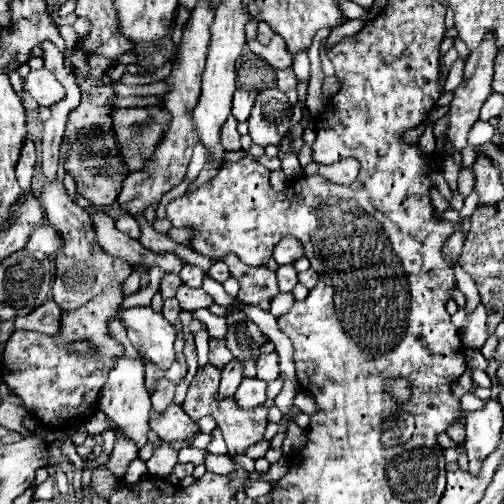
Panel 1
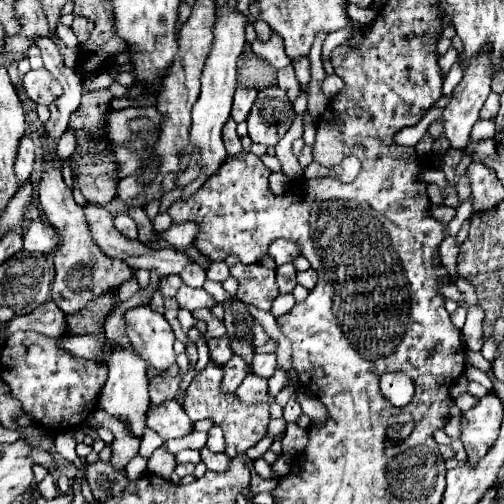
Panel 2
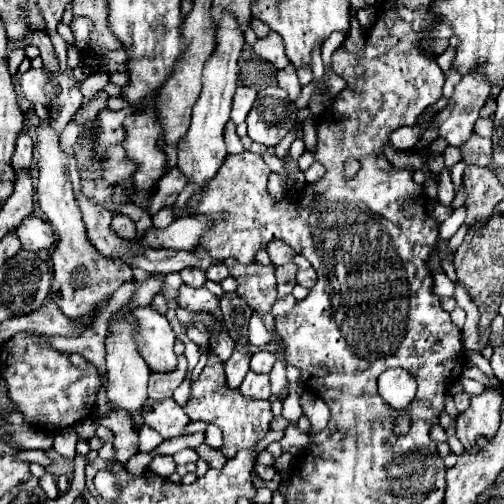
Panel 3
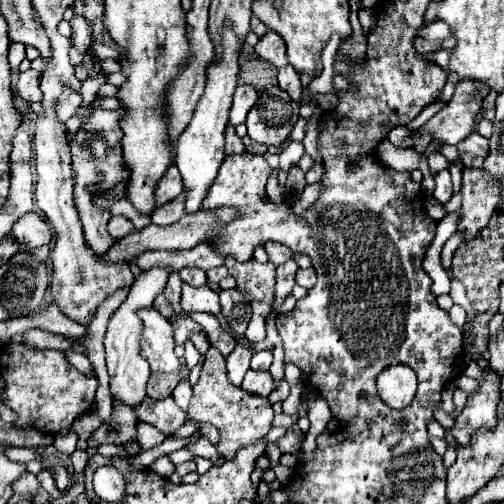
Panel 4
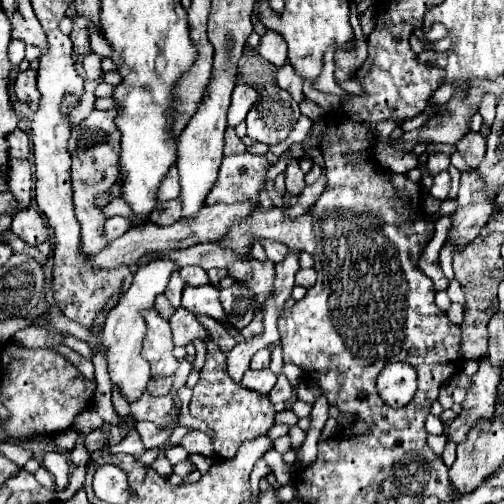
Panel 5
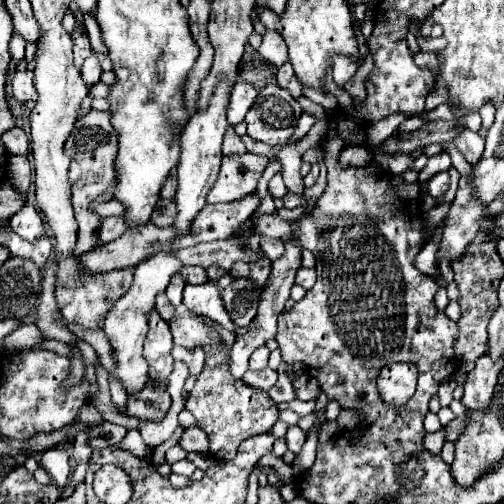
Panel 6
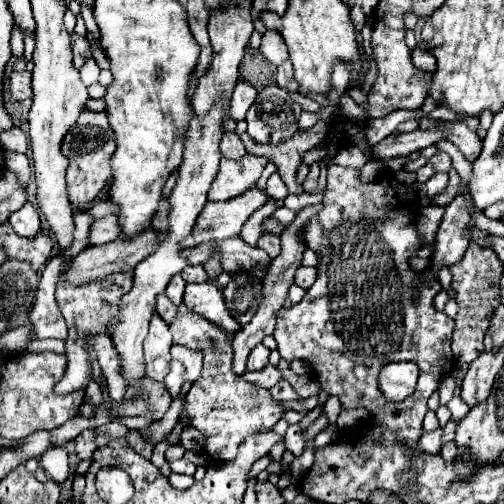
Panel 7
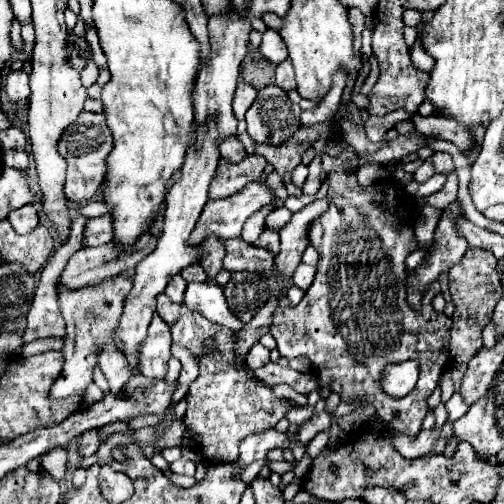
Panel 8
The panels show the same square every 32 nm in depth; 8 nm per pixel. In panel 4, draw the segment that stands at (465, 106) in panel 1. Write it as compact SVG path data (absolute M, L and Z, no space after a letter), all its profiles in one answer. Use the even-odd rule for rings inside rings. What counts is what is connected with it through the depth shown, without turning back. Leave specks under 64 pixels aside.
M460 80L452 100L432 120L428 120L428 132L446 144L460 144L474 132L474 122L486 96L488 88L478 80Z

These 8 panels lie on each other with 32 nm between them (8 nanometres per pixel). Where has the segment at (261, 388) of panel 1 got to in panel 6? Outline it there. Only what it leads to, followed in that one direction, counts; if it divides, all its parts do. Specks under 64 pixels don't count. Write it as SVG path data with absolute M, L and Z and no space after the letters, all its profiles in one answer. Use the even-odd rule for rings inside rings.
M264 368L264 370L258 370L258 372L248 370L242 378L244 384L258 388L258 390L264 390L264 392L268 392L276 384L276 380L278 380L278 372L274 372L272 368Z

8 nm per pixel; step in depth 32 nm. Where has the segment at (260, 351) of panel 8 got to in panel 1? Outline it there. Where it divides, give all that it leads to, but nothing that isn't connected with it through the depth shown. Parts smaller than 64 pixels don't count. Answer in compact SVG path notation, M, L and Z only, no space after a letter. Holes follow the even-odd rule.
M276 352L262 354L258 358L258 366L256 368L258 368L258 378L260 380L266 380L266 382L276 380L278 374L280 374L280 370L278 370L278 354Z

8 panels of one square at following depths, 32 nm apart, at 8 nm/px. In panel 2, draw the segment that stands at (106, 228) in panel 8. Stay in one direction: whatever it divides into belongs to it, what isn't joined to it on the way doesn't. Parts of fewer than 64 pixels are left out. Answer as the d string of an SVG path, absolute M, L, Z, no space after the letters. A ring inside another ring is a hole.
M120 214L114 218L114 226L116 230L120 230L124 236L128 238L138 238L138 228L134 224L134 220L128 214Z

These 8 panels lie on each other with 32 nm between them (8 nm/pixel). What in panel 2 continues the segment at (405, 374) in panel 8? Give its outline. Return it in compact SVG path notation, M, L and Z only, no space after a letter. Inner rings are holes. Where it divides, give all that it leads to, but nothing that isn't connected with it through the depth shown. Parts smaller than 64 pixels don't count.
M402 372L382 376L382 394L396 406L404 408L414 396L414 384Z

